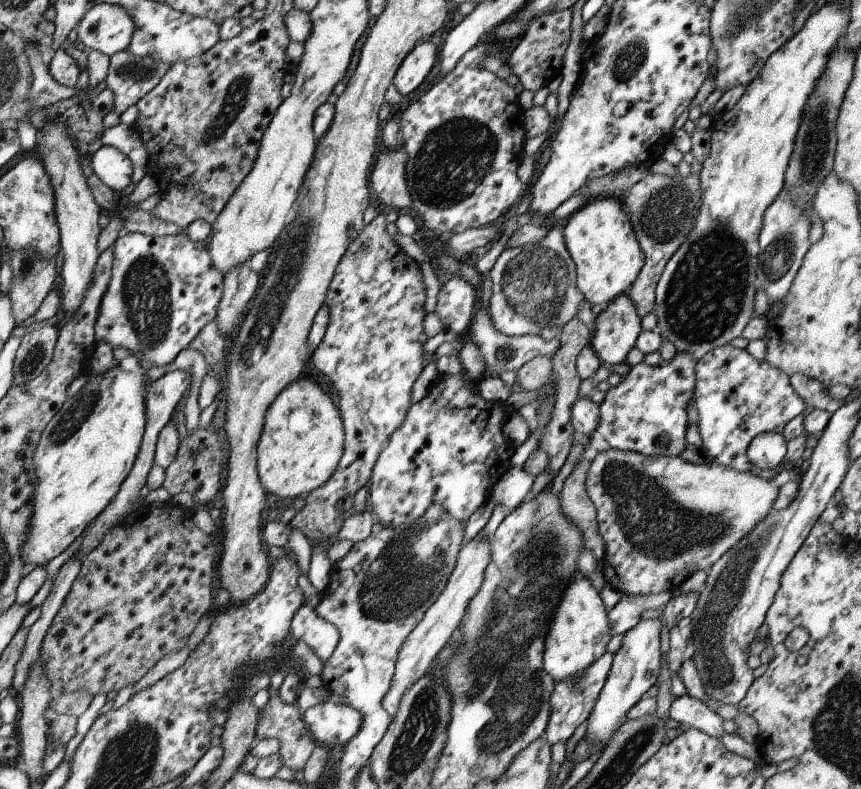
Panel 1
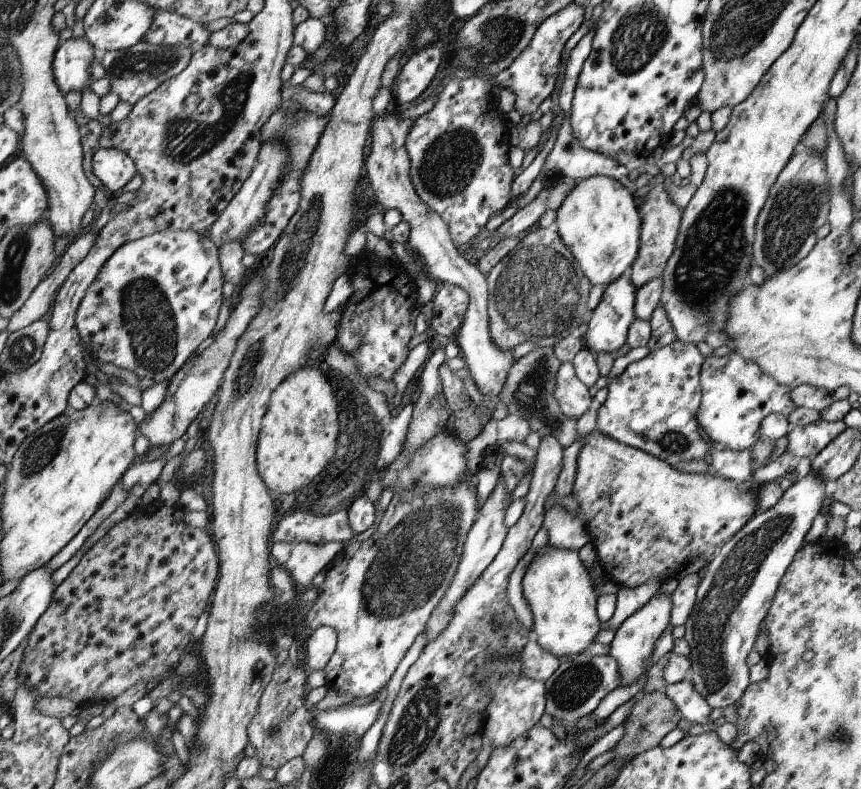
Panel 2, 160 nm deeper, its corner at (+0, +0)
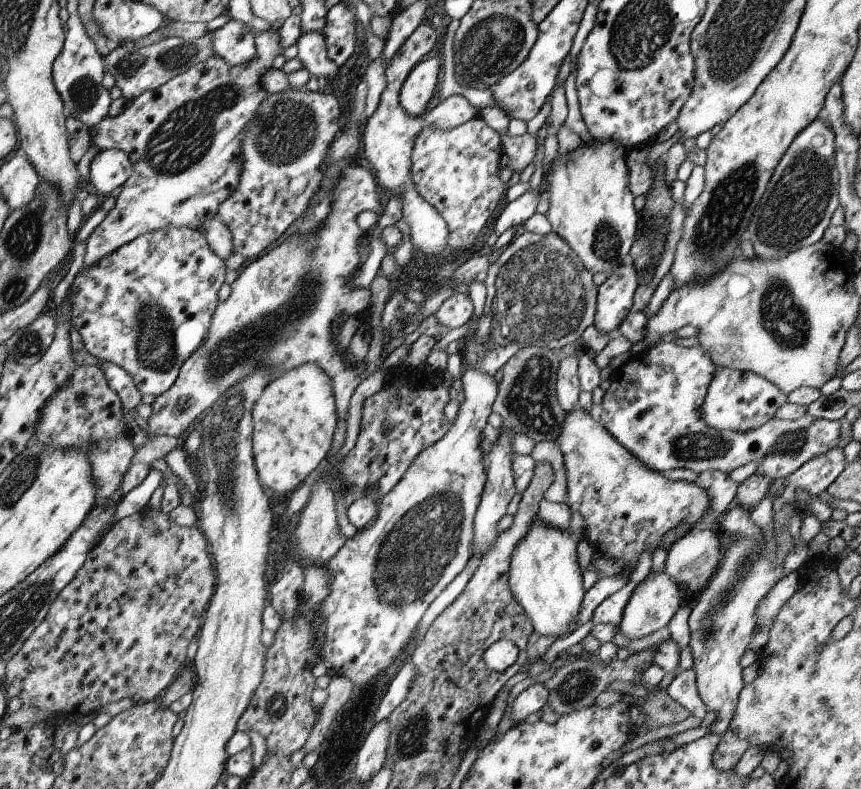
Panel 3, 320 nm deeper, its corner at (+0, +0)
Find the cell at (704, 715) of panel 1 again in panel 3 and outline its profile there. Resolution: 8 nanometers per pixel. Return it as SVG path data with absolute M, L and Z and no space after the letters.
M688 669L676 675L665 691L692 715L704 718L708 710L700 698L694 669Z

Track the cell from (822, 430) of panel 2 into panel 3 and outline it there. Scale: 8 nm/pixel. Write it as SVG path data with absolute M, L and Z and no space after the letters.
M662 341L650 346L632 356L610 376L612 383L603 397L601 423L636 458L661 473L670 472L674 468L690 468L698 475L704 471L720 471L728 475L732 470L754 462L758 470L764 470L764 477L774 481L776 478L787 477L805 462L837 446L840 422L817 419L808 414L793 421L773 417L750 431L723 431L710 427L702 416L702 403L708 397L709 384L713 382L716 370L712 357L700 346L686 348L677 346L674 341Z

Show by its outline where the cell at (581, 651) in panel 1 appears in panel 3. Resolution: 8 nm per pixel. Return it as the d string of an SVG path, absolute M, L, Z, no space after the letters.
M536 514L528 532L512 551L510 562L508 575L510 590L518 604L525 610L525 615L532 623L533 630L543 635L553 634L558 637L567 634L568 631L571 634L576 630L577 619L580 618L584 602L582 600L584 590L582 590L582 572L580 572L578 554L576 554L576 539L571 536L570 532L552 526Z

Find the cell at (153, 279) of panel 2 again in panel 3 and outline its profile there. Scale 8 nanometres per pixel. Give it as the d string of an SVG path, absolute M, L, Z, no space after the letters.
M166 227L146 233L145 235L137 236L132 242L128 242L112 254L106 255L100 262L79 270L79 273L75 276L68 290L67 296L73 304L74 328L78 330L80 336L82 336L84 348L92 354L92 356L99 358L100 361L108 360L108 362L121 366L132 377L135 387L140 391L142 396L160 396L173 386L174 381L180 374L182 366L184 366L185 362L197 351L198 346L201 346L208 338L214 312L216 312L216 308L219 306L218 290L220 290L220 286L224 284L224 274L226 274L224 262L222 262L221 257L214 252L209 241L206 240L204 234L198 229L193 229L192 227Z

